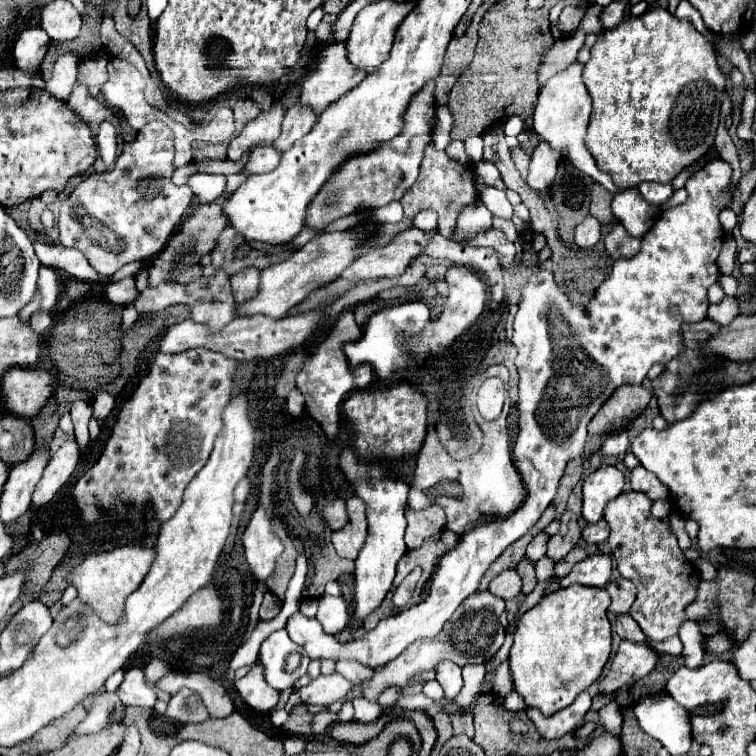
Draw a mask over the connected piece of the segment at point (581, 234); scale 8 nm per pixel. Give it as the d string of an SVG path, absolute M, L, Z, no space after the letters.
M587 216L575 228L575 246L581 250L589 250L589 248L597 246L599 240L601 240L601 224L593 216Z

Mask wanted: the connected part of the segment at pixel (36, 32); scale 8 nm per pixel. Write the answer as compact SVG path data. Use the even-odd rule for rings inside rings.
M39 26L23 30L13 46L15 66L27 74L35 74L47 54L49 42L51 42L51 38Z

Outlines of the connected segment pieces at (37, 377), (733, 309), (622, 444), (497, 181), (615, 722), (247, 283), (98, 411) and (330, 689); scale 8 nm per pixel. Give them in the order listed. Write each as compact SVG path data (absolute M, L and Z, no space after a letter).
M11 368L5 374L1 392L11 414L33 420L53 392L53 376L47 370Z
M725 296L721 304L709 308L707 318L713 320L713 322L717 322L719 326L727 326L737 314L739 314L739 310L737 310L737 300L735 300L733 296Z
M621 432L617 435L610 436L601 447L601 454L606 458L613 455L625 454L630 446L627 432Z
M485 160L477 162L477 164L475 164L475 172L483 176L483 180L487 182L487 186L495 186L495 188L499 188L499 190L505 190L505 188L507 188L507 186L503 184L503 180L501 180L501 174L499 174L497 166L495 166L493 162L485 162Z
M615 702L607 704L607 706L599 712L599 720L601 720L601 724L603 724L609 732L613 732L617 738L621 738L623 716L621 716L621 710L619 710L619 706L617 706Z
M245 268L239 274L235 274L231 278L231 290L235 296L235 306L253 298L259 290L259 270Z
M99 392L93 400L93 418L97 418L99 422L105 420L113 410L113 406L115 406L115 398L107 392Z
M329 674L329 676L317 676L307 686L301 686L299 698L305 704L323 704L323 706L335 706L337 700L341 700L351 688L351 682L343 678L341 674Z

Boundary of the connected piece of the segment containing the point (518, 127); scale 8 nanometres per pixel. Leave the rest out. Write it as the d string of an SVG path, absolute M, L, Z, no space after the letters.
M519 116L509 118L509 120L505 122L505 134L507 134L507 136L519 136L521 132L523 132L523 120L521 120Z

